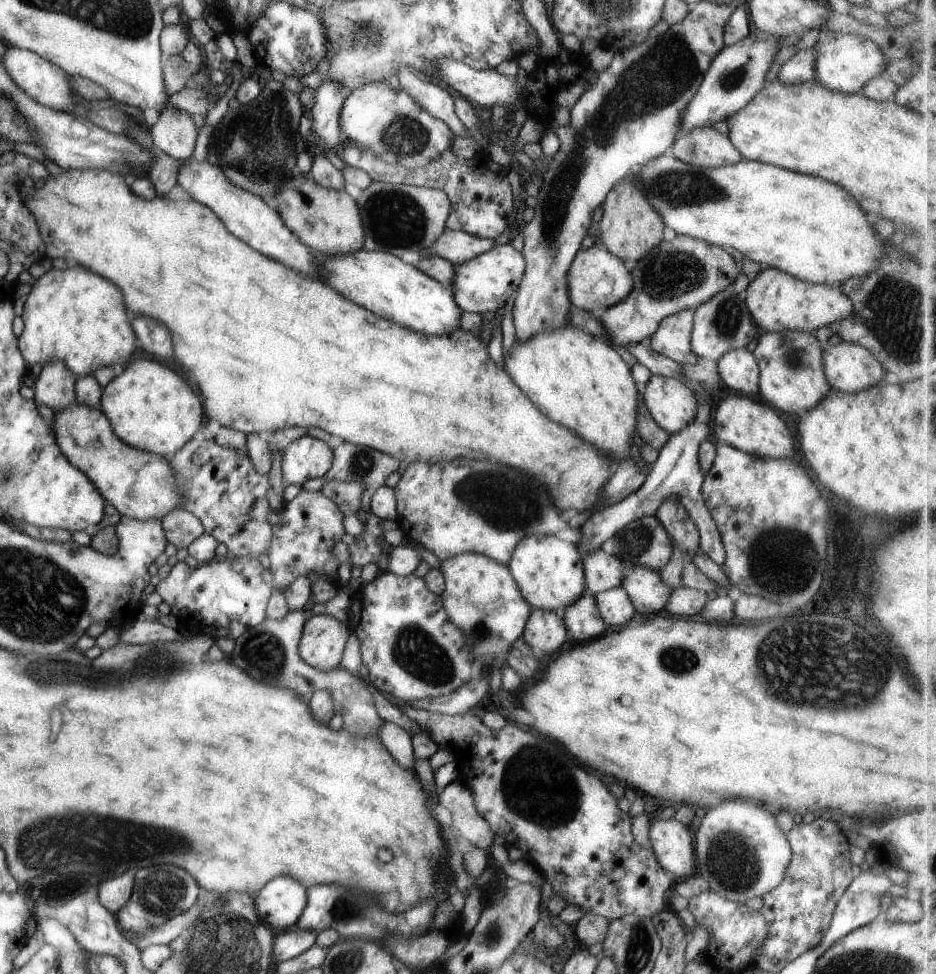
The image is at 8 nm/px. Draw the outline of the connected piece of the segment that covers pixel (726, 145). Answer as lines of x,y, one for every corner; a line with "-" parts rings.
713,127
693,128
678,135
669,153
682,162
702,168
730,166
743,159
728,134
721,134

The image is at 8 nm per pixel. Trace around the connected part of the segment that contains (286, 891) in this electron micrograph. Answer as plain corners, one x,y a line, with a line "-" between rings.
280,875
267,882
254,896
260,920
275,932
295,928
306,908
307,888
295,878

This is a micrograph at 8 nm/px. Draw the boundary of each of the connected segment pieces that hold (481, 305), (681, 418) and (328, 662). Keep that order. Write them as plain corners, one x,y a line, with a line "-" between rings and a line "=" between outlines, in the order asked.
512,244
496,245
493,249
472,257
470,260
454,267
454,278
450,284
456,304
462,311
484,315
486,312
496,312
512,299
512,292
518,288
525,271
524,255
=
651,375
642,393
652,418
670,436
682,431
697,415
697,396
680,379
=
326,614
312,616
303,627
303,634
299,643
299,653
307,665
319,671
329,671
340,666
342,653
347,639
351,636
347,622
336,621

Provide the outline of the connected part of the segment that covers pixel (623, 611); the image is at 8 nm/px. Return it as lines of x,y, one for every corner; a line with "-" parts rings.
615,587
594,595
600,617
605,625
623,628
636,612
629,595
621,587

